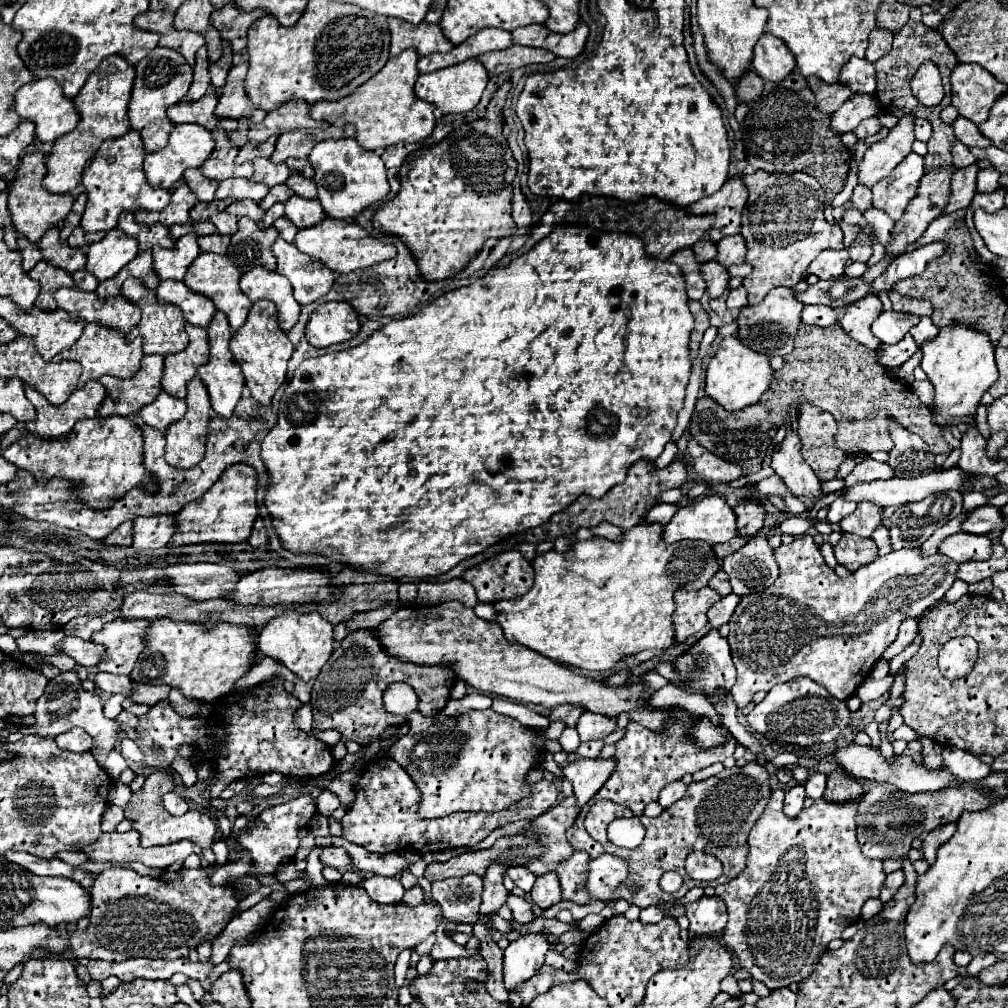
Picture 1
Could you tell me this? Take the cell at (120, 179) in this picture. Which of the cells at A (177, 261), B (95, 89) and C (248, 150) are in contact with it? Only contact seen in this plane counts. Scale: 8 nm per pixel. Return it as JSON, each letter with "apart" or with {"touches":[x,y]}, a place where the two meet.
{"A":"apart","B":{"touches":[98,149]},"C":"apart"}

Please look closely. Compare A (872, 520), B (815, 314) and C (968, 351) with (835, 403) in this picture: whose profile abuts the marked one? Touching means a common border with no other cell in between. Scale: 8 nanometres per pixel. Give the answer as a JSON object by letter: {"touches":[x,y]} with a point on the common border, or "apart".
{"A":"apart","B":{"touches":[818,326]},"C":{"touches":[934,419]}}

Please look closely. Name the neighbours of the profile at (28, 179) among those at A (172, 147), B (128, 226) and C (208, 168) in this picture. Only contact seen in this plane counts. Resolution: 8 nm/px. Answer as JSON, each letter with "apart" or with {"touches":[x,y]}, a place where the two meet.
{"A":"apart","B":"apart","C":"apart"}

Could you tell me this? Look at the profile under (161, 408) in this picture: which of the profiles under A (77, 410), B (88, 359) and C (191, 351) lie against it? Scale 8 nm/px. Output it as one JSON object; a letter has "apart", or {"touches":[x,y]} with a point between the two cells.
{"A":"apart","B":"apart","C":{"touches":[172,395]}}

